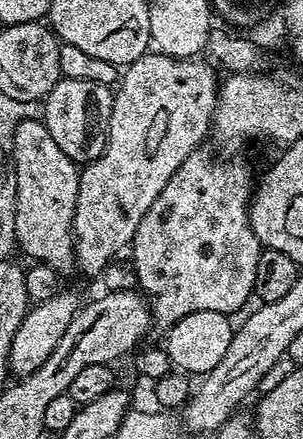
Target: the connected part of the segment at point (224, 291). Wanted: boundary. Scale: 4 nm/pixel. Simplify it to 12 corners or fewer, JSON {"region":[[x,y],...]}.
{"region":[[192,153],[132,241],[169,330],[254,296],[246,164]]}

